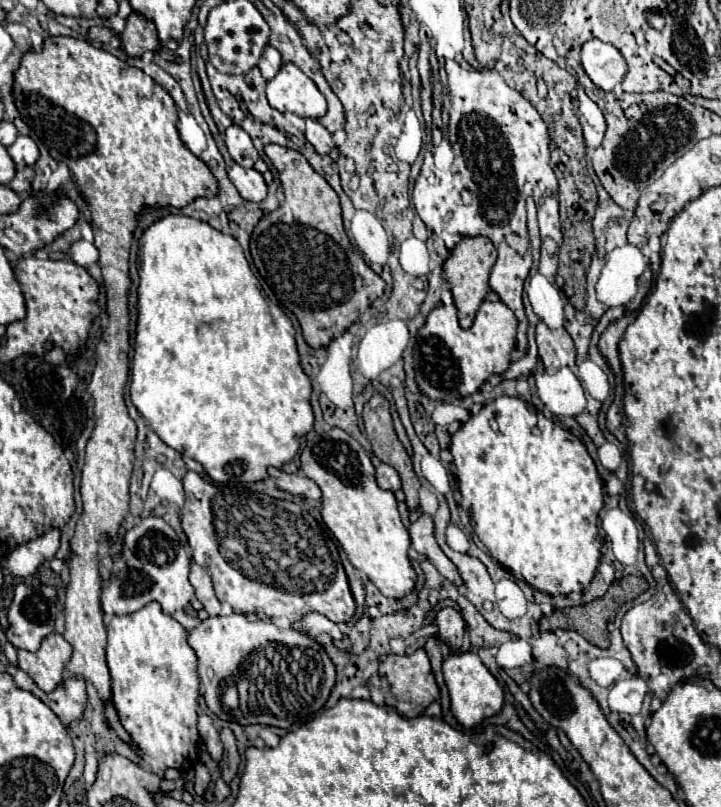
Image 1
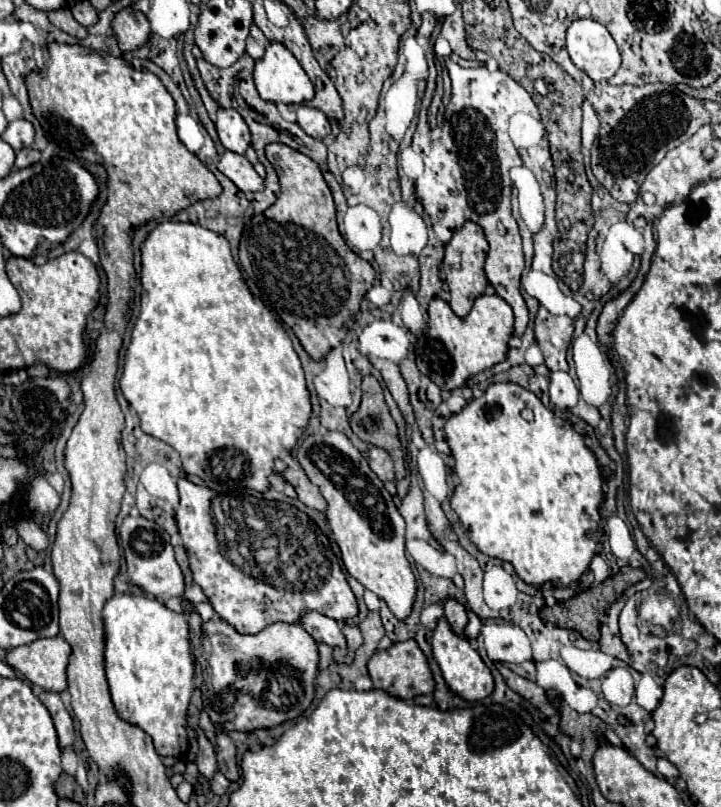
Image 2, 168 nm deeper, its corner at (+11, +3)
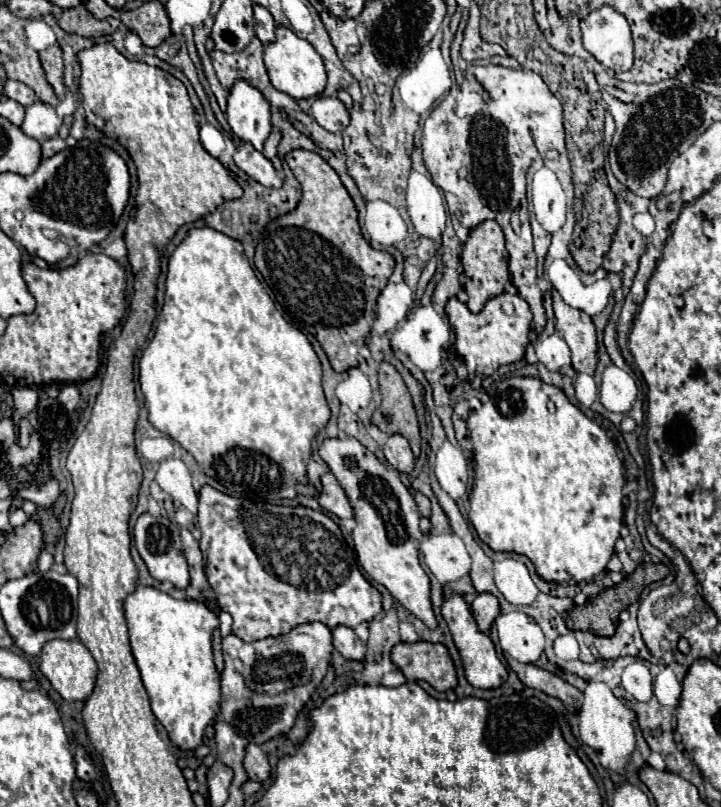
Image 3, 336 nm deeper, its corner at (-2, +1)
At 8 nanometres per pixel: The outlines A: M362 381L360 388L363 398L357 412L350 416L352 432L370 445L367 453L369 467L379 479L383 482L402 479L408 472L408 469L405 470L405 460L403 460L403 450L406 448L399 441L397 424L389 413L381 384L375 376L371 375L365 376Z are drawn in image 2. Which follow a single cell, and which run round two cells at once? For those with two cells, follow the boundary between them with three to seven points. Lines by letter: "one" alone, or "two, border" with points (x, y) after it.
A: two, border (370, 445), (382, 447), (391, 456), (393, 473), (396, 478)

